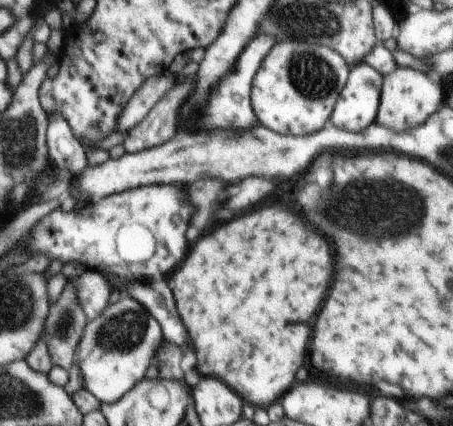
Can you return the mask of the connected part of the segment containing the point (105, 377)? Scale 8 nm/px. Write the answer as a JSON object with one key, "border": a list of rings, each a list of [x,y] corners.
{"border":[[[123,295],[86,326],[75,358],[82,373],[83,388],[106,405],[122,400],[144,380],[164,342],[159,320],[131,295]]]}

